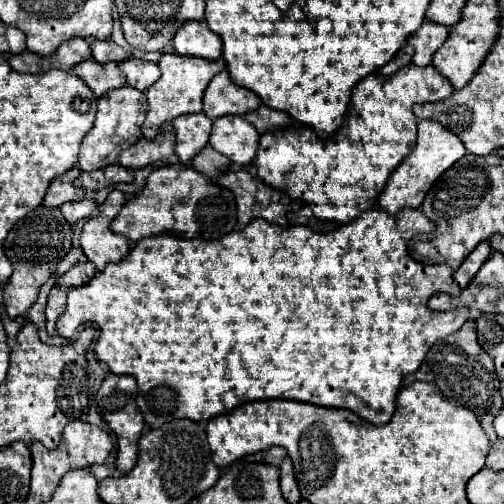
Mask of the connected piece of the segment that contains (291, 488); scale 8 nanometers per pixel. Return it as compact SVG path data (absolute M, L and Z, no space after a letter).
M286 457L280 465L280 485L282 485L282 493L286 497L286 501L290 503L298 503L300 501L300 489L298 489L298 483L296 483L296 475L294 475L294 465L290 461L290 457Z

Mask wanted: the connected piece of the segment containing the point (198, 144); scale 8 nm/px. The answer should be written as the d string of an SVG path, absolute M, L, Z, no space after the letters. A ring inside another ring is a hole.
M192 113L176 117L172 125L176 131L176 155L188 165L192 157L208 143L212 121L204 113Z

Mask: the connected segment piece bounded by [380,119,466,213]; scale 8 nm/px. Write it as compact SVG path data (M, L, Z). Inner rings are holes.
M424 119L418 123L418 141L412 153L398 165L398 169L390 175L386 181L384 193L380 195L380 207L388 209L388 213L398 213L404 207L420 207L428 189L432 183L448 169L452 167L462 155L466 153L462 141L446 129L442 123L436 123L432 119Z

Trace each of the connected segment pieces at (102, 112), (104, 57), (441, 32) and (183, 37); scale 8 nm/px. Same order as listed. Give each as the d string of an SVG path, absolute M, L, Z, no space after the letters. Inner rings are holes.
M124 85L124 87L118 87L118 89L104 93L98 99L94 127L82 139L78 167L82 171L96 171L96 169L104 169L104 167L116 163L120 151L130 147L132 143L136 143L142 137L140 127L144 123L144 117L146 117L146 97L142 91L138 91L130 85Z
M86 39L90 49L92 49L92 57L100 63L108 63L108 61L124 61L130 57L130 53L122 47L118 47L114 41L100 41L100 39Z
M424 21L416 33L408 37L408 43L414 47L414 65L428 65L434 51L446 41L448 37L448 27L438 25L434 21Z
M186 21L174 35L174 51L180 55L196 55L218 59L222 55L222 39L206 27L206 21Z

